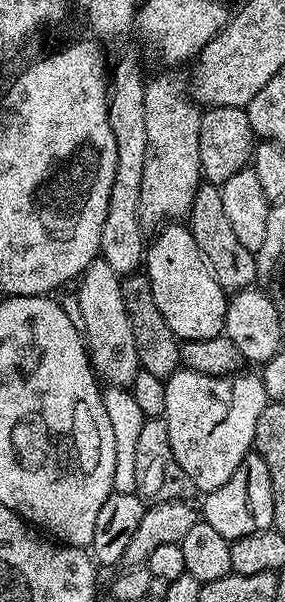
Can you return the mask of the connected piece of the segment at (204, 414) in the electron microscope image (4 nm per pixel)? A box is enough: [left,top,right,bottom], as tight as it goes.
[166,370,268,494]

